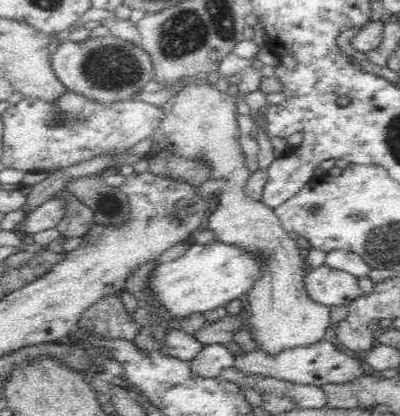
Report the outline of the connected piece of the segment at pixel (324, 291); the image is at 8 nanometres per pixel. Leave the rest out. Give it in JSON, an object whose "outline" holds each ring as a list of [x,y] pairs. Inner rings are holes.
{"outline":[[[326,264],[310,268],[305,274],[304,284],[308,296],[327,307],[347,307],[361,290],[355,276]]]}

